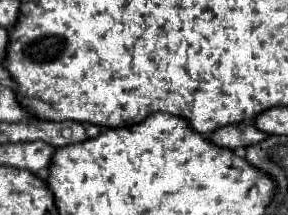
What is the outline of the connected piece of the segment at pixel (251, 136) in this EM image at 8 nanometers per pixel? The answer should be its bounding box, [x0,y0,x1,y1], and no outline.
[243,124,271,146]

